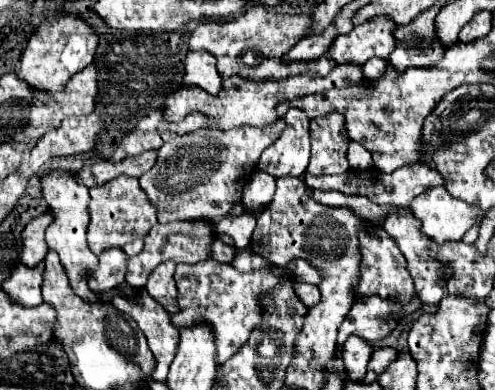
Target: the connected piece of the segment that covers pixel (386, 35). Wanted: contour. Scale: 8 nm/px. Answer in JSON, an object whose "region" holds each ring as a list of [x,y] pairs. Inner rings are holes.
{"region":[[[373,17],[363,25],[357,25],[353,31],[339,35],[329,49],[329,57],[337,63],[355,65],[363,65],[371,57],[387,59],[397,47],[397,39],[393,35],[395,27],[397,23],[393,17]]]}

